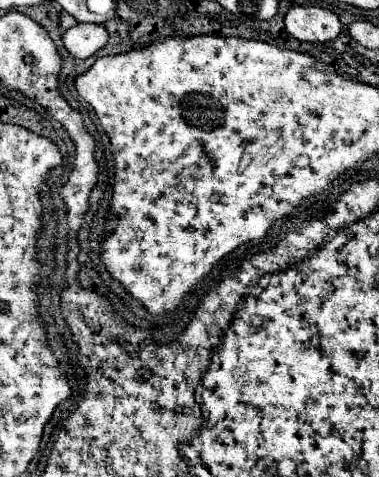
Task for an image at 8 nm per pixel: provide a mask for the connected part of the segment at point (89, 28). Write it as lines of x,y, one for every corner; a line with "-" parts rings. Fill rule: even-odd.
76,24
64,34
64,46
74,58
90,58
108,44
108,30
102,24

